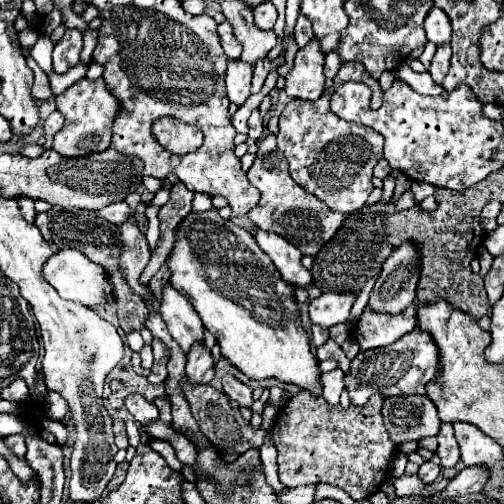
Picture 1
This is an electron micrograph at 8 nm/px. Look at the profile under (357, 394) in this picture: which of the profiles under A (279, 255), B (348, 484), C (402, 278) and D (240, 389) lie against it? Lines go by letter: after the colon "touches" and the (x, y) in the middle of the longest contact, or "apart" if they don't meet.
A: apart
B: touches (368, 399)
C: apart
D: apart

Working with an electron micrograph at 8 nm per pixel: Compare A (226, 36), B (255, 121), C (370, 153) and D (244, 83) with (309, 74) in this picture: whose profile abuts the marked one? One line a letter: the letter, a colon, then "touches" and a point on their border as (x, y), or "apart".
A: apart
B: apart
C: touches (307, 99)
D: apart

